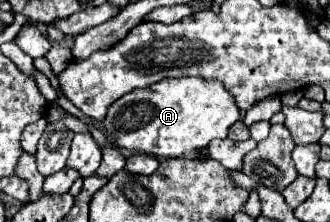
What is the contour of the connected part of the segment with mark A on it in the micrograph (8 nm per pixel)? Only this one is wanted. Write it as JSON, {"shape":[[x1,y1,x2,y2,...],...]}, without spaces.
{"shape":[[200,76,164,78,148,88,136,88,116,100,104,118,106,132,116,138,118,148,146,152,162,158,194,154,214,138,226,138,232,124,240,118,234,96,220,80]]}

